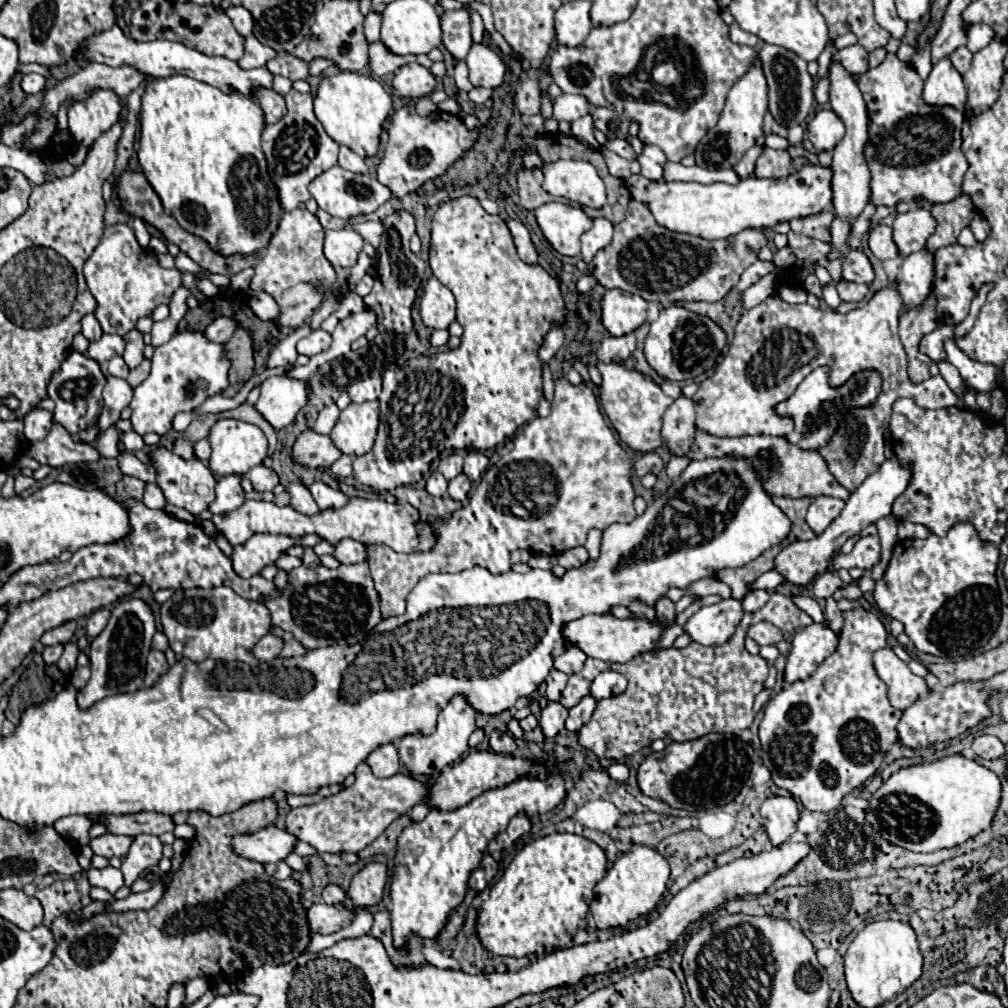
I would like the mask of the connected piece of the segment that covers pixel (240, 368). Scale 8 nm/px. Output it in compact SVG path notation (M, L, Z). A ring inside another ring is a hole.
M237 328L233 338L225 344L227 358L231 360L229 368L229 388L225 388L223 396L235 396L243 384L253 376L253 340L251 334L243 328Z

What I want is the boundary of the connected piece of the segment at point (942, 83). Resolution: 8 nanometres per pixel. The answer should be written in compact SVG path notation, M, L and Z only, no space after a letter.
M943 58L933 66L923 88L923 100L927 104L953 106L963 110L967 102L967 88L949 58Z

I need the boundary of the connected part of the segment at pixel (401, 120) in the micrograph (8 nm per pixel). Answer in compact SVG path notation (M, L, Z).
M403 106L395 110L389 126L389 144L385 156L377 168L377 180L385 184L393 198L403 198L415 192L423 182L445 174L445 170L461 158L479 138L479 128L469 130L459 116L441 112L439 118L423 118L415 112L415 106Z

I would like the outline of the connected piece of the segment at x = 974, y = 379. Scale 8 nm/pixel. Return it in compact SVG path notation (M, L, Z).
M953 340L947 342L945 350L947 350L947 360L959 370L965 384L969 384L975 390L977 410L989 412L989 408L991 408L991 388L995 386L997 368L991 366L991 364L981 364L981 362L971 360L969 356L965 356L957 348L957 344Z

